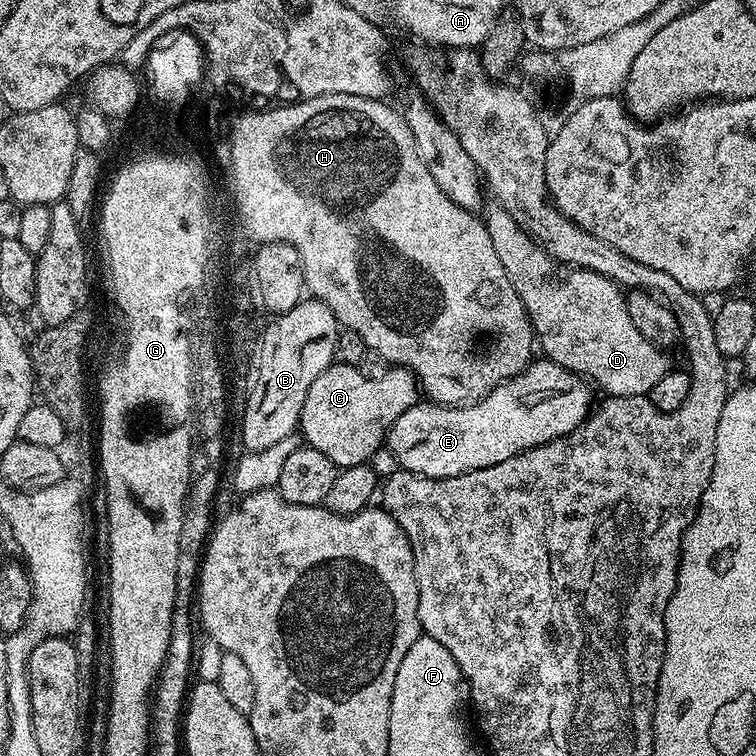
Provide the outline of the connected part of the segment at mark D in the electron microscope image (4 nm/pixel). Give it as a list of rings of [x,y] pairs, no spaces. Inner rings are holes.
[[[489,203],[487,212],[483,222],[488,227],[490,242],[494,242],[502,270],[514,282],[514,290],[518,290],[518,298],[522,298],[528,311],[539,351],[541,348],[547,359],[584,377],[608,396],[647,396],[662,374],[670,371],[664,353],[667,351],[634,326],[628,297],[620,285],[585,268],[572,268],[564,270],[561,276],[552,276],[552,256],[540,248],[503,205]]]

